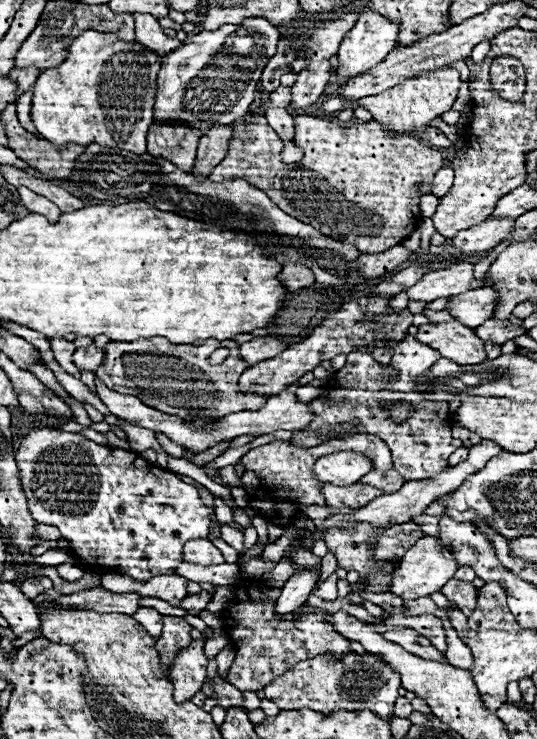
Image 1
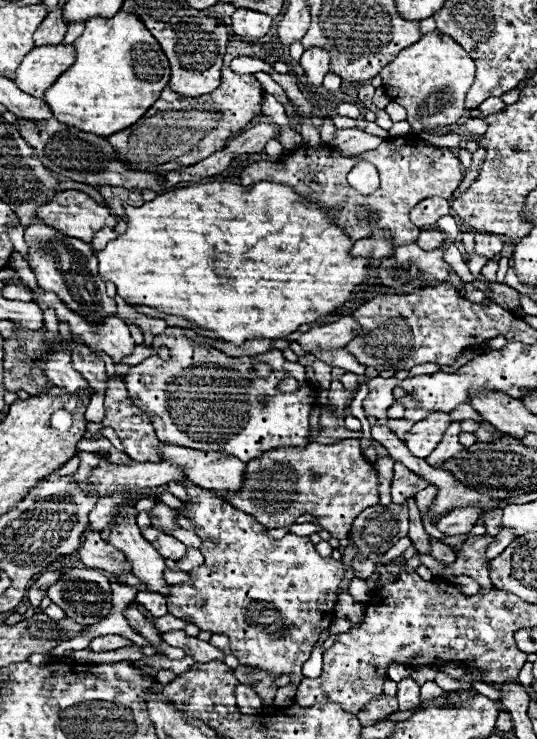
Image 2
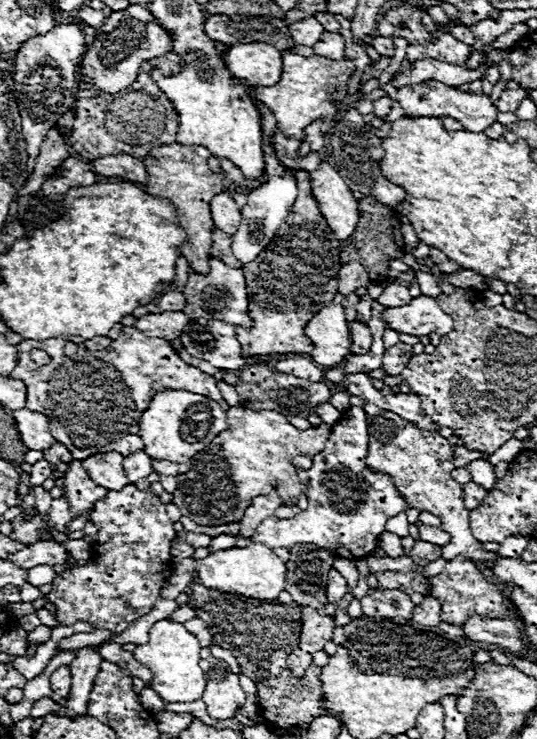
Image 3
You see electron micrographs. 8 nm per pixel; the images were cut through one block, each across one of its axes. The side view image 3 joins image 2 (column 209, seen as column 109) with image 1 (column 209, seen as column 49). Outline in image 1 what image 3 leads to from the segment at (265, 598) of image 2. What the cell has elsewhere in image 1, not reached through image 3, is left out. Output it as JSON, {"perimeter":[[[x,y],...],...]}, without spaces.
{"perimeter":[[[202,590],[202,594],[188,594],[188,596],[180,602],[180,606],[186,608],[186,610],[190,610],[190,612],[200,612],[200,610],[206,608],[206,604],[208,604],[210,600],[212,600],[212,592]]]}

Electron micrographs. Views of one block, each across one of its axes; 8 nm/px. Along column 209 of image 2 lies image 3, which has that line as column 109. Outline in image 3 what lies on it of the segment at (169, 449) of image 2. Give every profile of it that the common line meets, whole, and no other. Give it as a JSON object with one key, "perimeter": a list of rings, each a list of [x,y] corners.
{"perimeter":[[[106,452],[106,454],[88,456],[88,460],[82,460],[82,464],[96,484],[108,490],[120,490],[128,484],[128,478],[122,468],[122,460],[124,456],[120,456],[118,452]]]}

